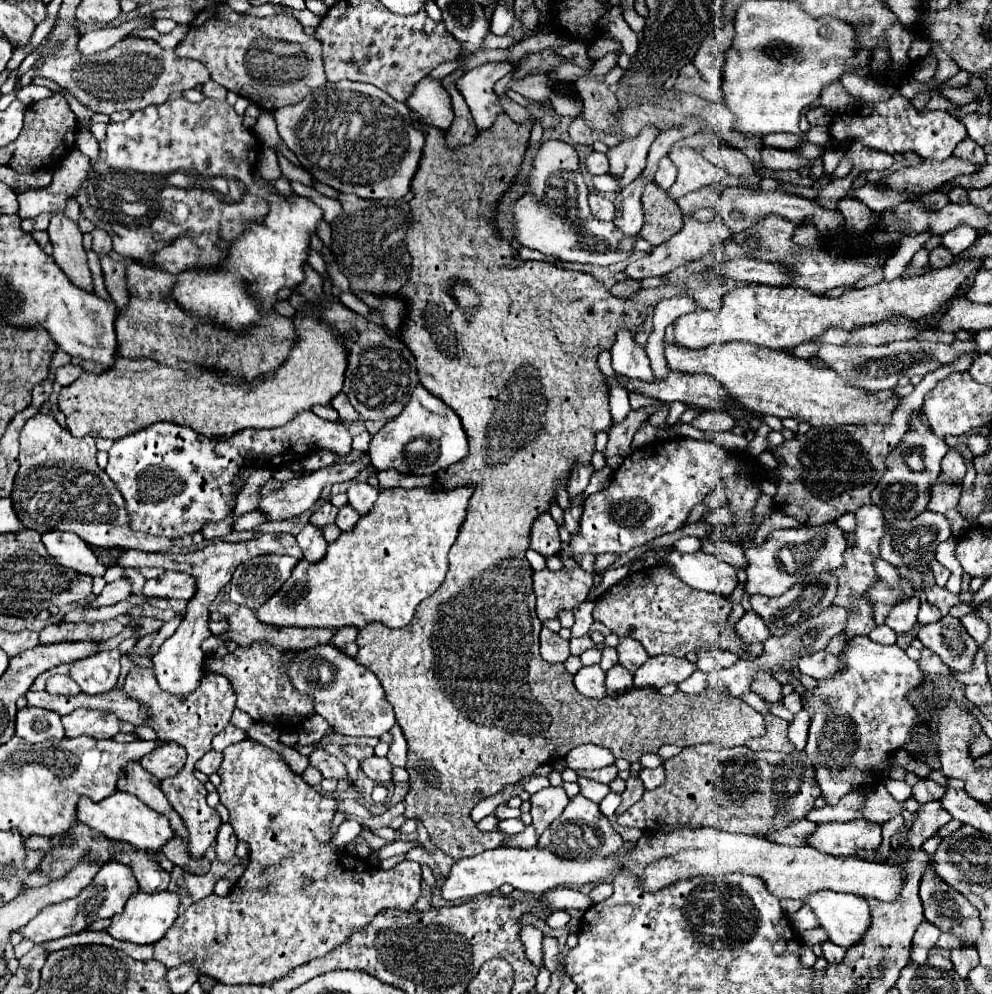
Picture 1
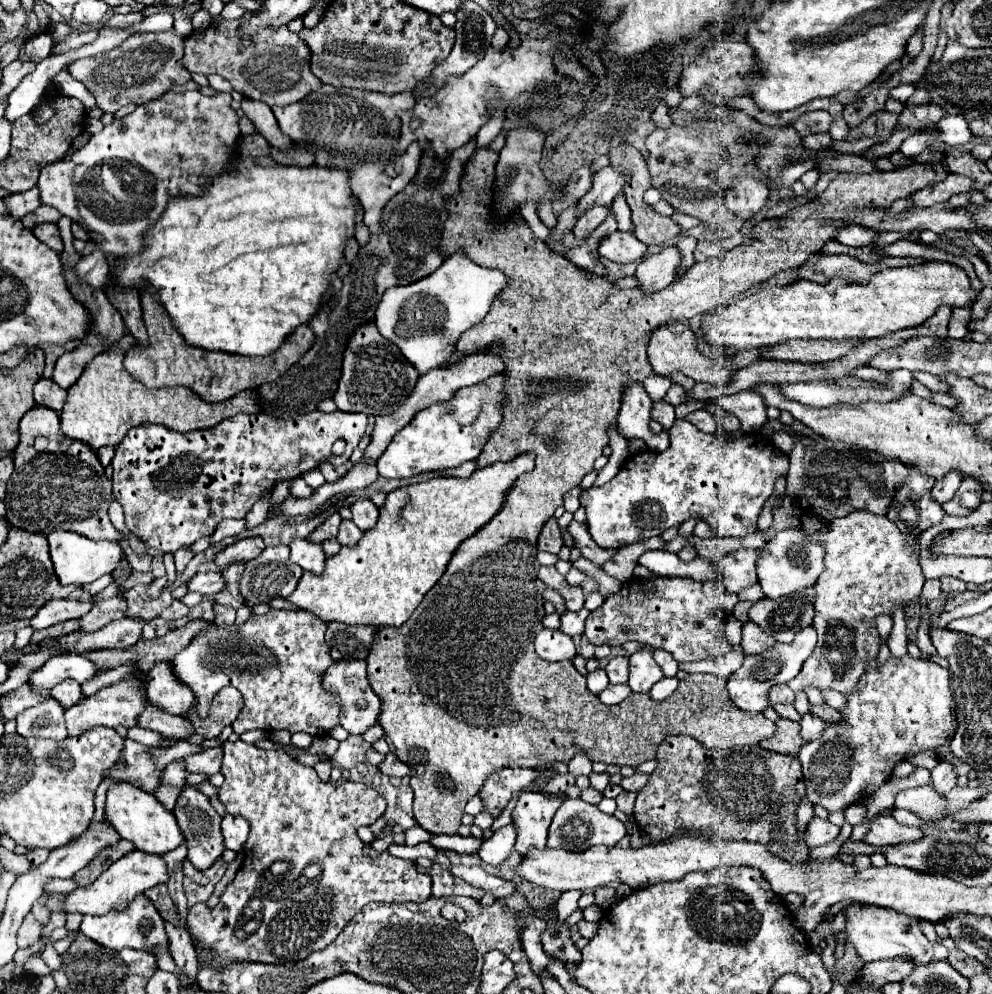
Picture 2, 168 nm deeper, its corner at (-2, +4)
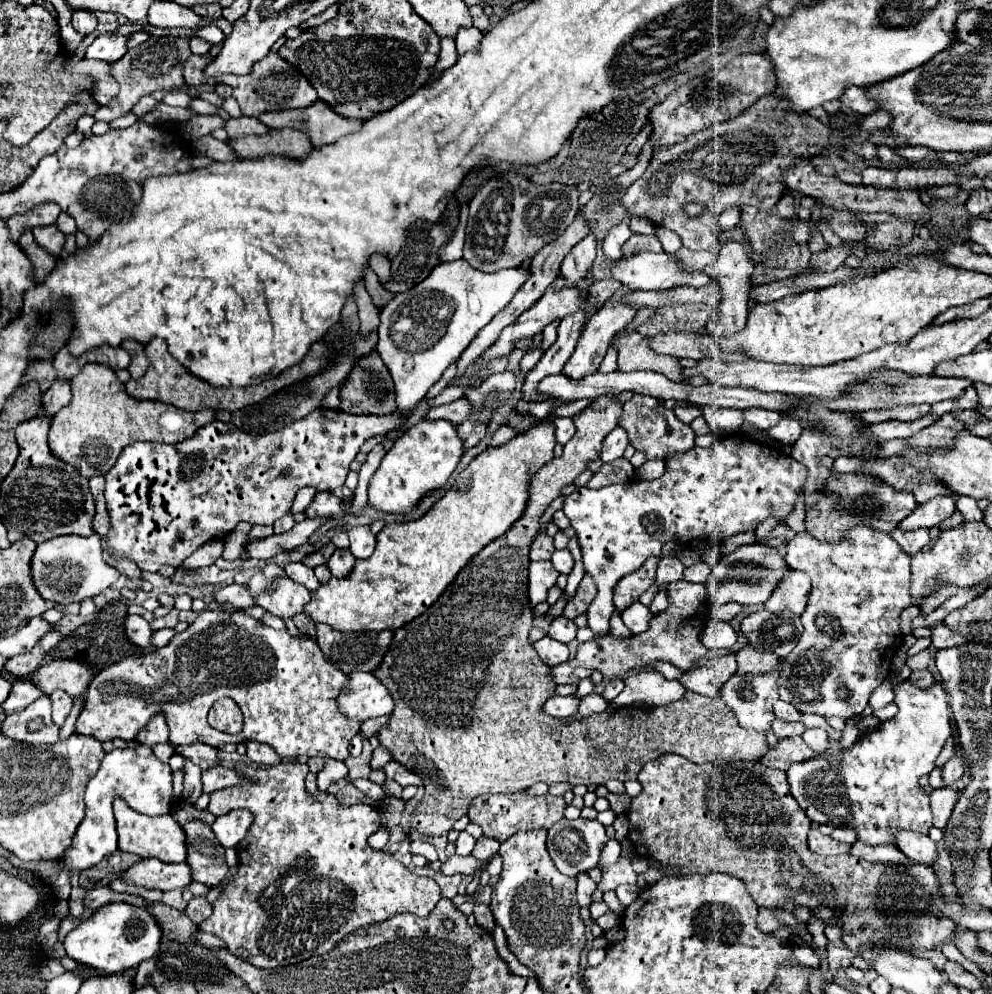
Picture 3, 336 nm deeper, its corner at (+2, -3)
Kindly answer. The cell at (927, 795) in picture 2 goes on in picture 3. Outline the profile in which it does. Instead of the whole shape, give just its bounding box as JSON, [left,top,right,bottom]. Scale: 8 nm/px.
[930,787,958,829]

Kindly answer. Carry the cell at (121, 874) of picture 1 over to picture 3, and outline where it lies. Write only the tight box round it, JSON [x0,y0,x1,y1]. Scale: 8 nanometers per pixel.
[120,859,192,889]

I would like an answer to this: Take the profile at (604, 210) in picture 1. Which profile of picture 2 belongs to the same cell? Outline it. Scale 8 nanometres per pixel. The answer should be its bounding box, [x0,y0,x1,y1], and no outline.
[572,206,610,240]

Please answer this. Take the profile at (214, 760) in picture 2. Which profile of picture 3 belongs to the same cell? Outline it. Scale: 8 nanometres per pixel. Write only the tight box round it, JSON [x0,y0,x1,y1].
[202,765,238,793]

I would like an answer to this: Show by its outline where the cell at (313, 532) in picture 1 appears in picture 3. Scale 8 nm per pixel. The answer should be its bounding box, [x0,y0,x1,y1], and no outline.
[286,563,320,591]

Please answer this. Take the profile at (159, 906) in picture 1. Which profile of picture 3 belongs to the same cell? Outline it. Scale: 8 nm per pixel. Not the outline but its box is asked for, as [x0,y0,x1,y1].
[64,903,162,973]

